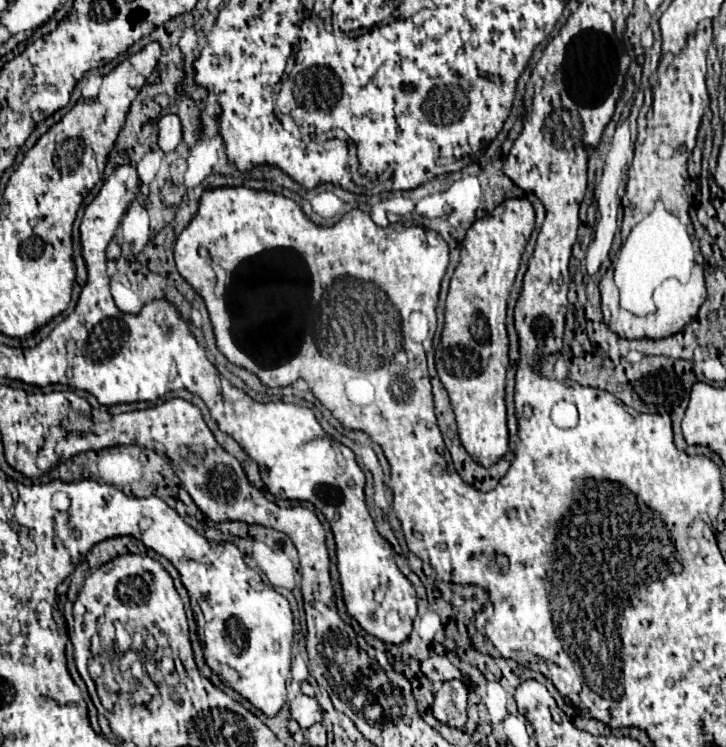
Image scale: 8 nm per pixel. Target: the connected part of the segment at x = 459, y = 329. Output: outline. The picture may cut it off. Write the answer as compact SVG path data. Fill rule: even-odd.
M506 199L490 215L474 221L466 231L460 251L460 265L452 275L450 293L446 299L446 323L436 351L436 369L444 389L450 395L450 403L458 423L458 435L476 463L492 467L508 453L508 425L506 425L506 369L508 361L508 331L506 331L506 305L512 291L512 283L520 265L520 257L534 231L534 207L528 199Z

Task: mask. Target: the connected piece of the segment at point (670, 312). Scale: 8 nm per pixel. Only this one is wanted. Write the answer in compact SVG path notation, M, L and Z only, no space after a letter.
M696 265L692 271L692 277L688 283L678 283L678 281L666 281L668 287L672 287L672 291L668 291L668 295L662 295L662 303L658 305L656 313L646 315L646 317L638 317L632 315L628 311L624 311L618 305L618 289L614 285L612 279L612 269L606 271L606 275L600 281L600 293L602 293L602 311L604 311L604 319L608 323L608 327L624 339L666 339L668 335L676 335L680 333L694 317L696 311L700 309L700 305L704 303L704 295L706 295L706 283L704 283L704 267Z

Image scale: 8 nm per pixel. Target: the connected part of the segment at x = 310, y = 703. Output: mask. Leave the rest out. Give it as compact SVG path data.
M300 693L292 703L290 703L290 715L292 719L302 727L302 729L310 729L312 725L322 721L322 711L320 705L314 697L308 697L304 693Z

